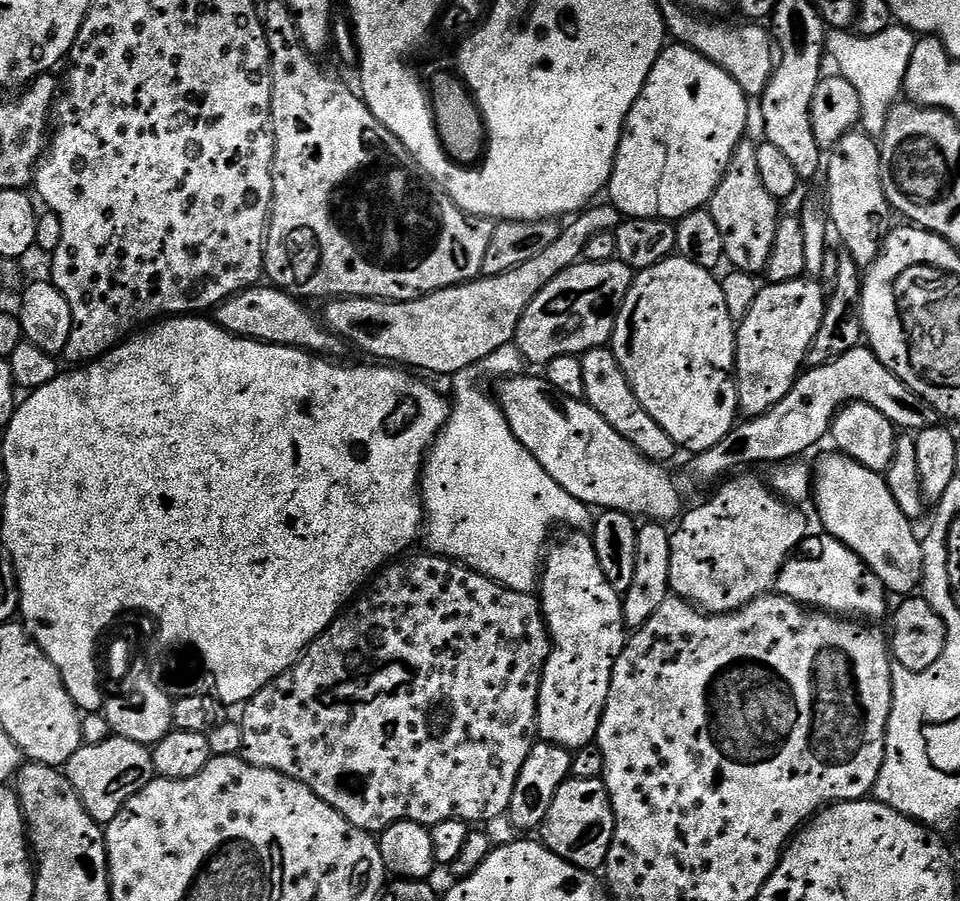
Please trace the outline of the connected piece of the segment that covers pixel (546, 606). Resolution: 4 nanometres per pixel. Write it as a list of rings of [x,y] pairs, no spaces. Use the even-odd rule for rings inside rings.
[[[572,530],[567,534],[569,536],[565,540],[558,541],[556,545],[553,543],[547,549],[542,564],[542,579],[538,585],[538,599],[544,622],[548,625],[552,653],[548,656],[540,683],[536,731],[541,741],[575,750],[593,743],[598,734],[600,719],[610,694],[610,678],[626,643],[626,625],[621,593],[616,592],[610,586],[606,574],[602,574],[591,535],[584,530]]]

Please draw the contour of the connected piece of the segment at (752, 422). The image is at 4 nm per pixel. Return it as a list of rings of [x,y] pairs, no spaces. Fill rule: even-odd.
[[[861,346],[834,358],[829,364],[801,371],[796,377],[796,384],[788,391],[786,398],[782,398],[782,402],[760,416],[737,423],[730,434],[718,442],[718,446],[695,453],[691,457],[692,476],[696,480],[716,480],[719,476],[727,477],[737,470],[747,469],[744,468],[747,464],[775,466],[789,458],[803,457],[803,452],[810,451],[823,436],[825,439],[831,433],[832,419],[847,404],[859,403],[874,406],[878,414],[886,414],[886,418],[890,418],[890,422],[900,430],[934,428],[942,420],[940,413],[930,406],[930,402],[926,402],[926,398],[914,394],[914,390],[894,375],[871,348]]]

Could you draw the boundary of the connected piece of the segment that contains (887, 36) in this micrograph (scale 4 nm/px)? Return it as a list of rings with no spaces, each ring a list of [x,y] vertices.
[[[894,22],[886,30],[882,30],[882,34],[874,34],[873,36],[861,36],[855,31],[843,28],[833,28],[827,33],[827,55],[831,59],[832,56],[836,59],[836,64],[840,67],[837,68],[839,75],[844,76],[846,82],[850,82],[850,86],[854,86],[854,90],[858,90],[858,102],[862,102],[859,127],[867,136],[879,138],[884,135],[886,122],[894,115],[894,109],[904,91],[907,67],[910,66],[911,55],[914,54],[917,41],[917,33],[913,32],[911,28],[904,27],[899,22]]]

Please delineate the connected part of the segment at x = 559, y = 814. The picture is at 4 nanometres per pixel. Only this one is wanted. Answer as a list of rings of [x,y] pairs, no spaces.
[[[569,778],[558,786],[558,794],[554,794],[554,802],[550,802],[550,810],[542,825],[542,843],[558,854],[558,858],[595,873],[596,868],[603,869],[607,865],[615,829],[616,815],[603,779]]]

